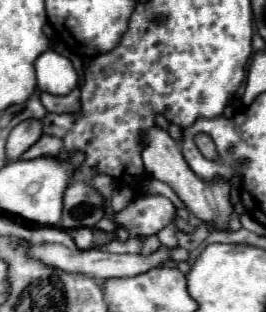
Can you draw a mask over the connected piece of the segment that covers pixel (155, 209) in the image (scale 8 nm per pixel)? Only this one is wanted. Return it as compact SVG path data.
M137 194L135 200L115 214L115 220L131 234L131 236L153 236L175 218L175 206L169 198Z

